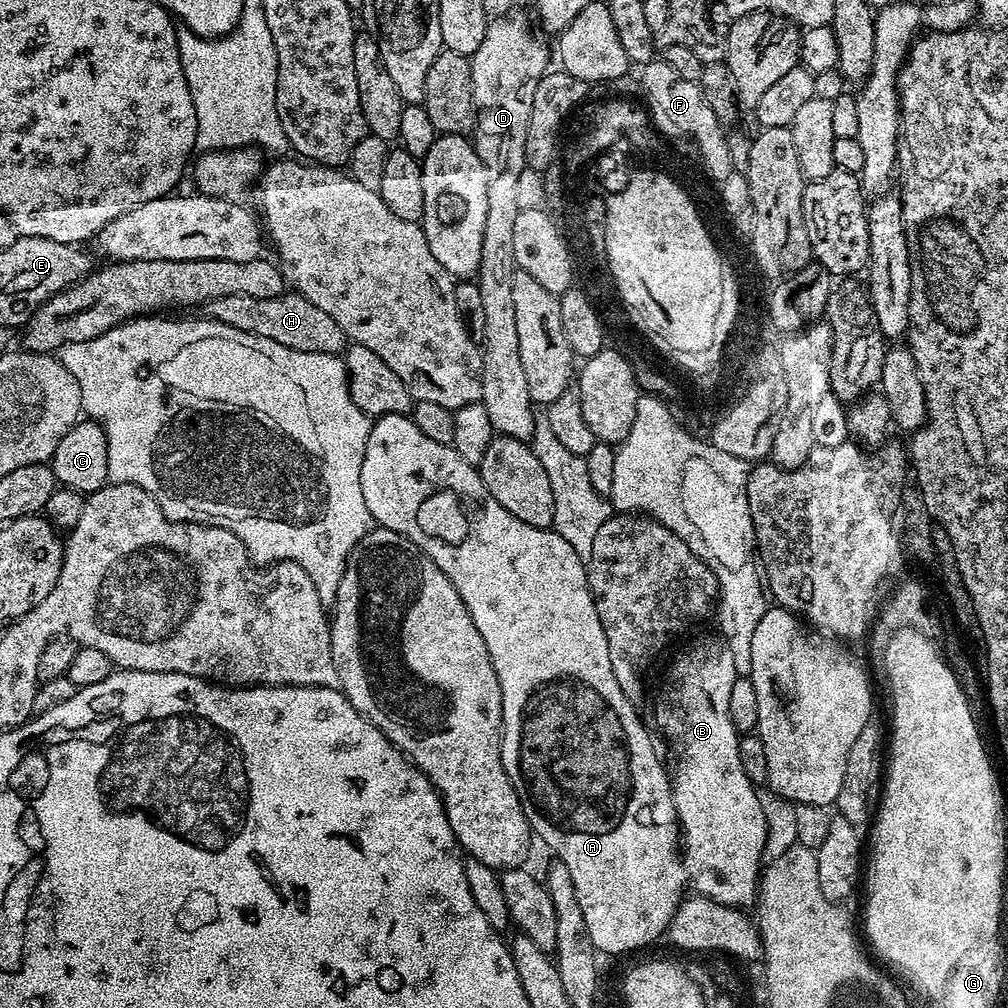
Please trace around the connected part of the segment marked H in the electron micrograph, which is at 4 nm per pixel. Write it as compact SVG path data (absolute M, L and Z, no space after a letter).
M295 290L285 291L284 295L278 298L250 298L246 294L230 294L227 298L214 298L206 302L202 305L202 312L209 320L234 326L234 330L270 338L270 342L278 342L278 346L286 346L290 350L335 356L343 353L346 348L342 326L338 326L338 322L334 322L334 318L330 318L326 310L318 310L314 302L310 302Z

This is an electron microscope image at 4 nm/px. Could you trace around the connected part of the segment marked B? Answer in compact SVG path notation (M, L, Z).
M720 638L700 640L692 644L668 668L668 681L656 700L656 724L676 747L676 769L671 769L672 801L682 833L682 859L687 883L693 893L709 896L723 904L728 892L758 892L758 877L762 872L762 857L767 848L766 814L762 798L742 770L739 758L741 737L734 722L730 722L730 686L738 679L735 654Z

